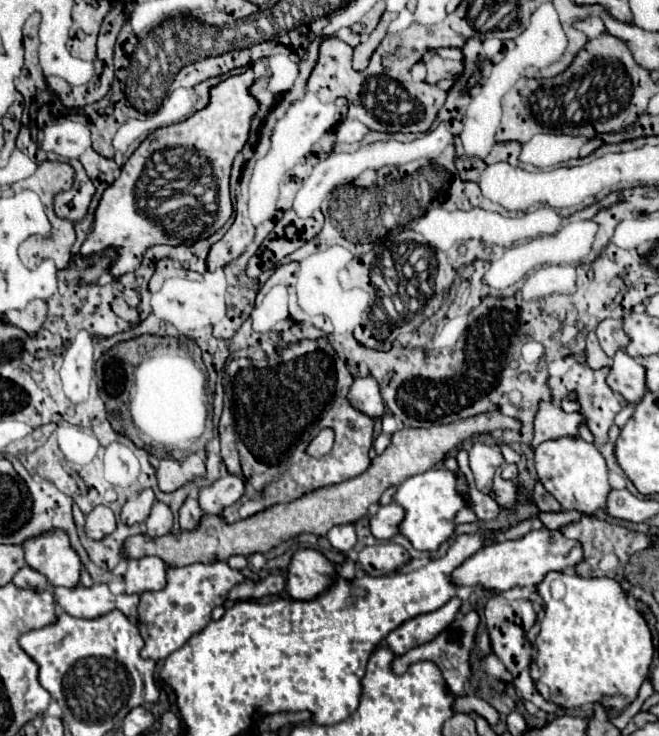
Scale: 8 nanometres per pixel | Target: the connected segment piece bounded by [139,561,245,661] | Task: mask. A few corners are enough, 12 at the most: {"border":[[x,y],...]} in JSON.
{"border":[[227,561],[169,567],[141,593],[141,657],[159,661],[211,623],[243,579]]}

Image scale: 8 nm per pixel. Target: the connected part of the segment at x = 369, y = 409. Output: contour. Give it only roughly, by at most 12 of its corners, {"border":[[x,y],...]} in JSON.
{"border":[[371,375],[355,377],[347,399],[367,417],[388,410]]}

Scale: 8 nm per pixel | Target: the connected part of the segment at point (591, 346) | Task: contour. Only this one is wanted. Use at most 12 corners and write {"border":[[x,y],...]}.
{"border":[[595,333],[587,335],[587,365],[609,367],[611,359],[601,349]]}

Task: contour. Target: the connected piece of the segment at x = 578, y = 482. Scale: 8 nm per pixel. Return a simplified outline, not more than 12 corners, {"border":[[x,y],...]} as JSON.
{"border":[[567,435],[535,449],[539,481],[591,515],[611,491],[593,443]]}

